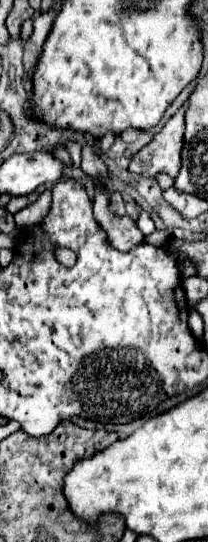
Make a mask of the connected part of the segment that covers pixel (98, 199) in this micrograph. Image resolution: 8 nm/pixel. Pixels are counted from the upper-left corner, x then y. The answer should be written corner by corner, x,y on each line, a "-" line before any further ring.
96,187
94,191
94,217
100,223
100,227
106,231
108,241
114,249
118,251
130,251
136,245
140,245
144,241
144,235
140,233
140,229
136,227
136,223
124,215
124,219
114,217
112,211
108,209
108,193
100,187

